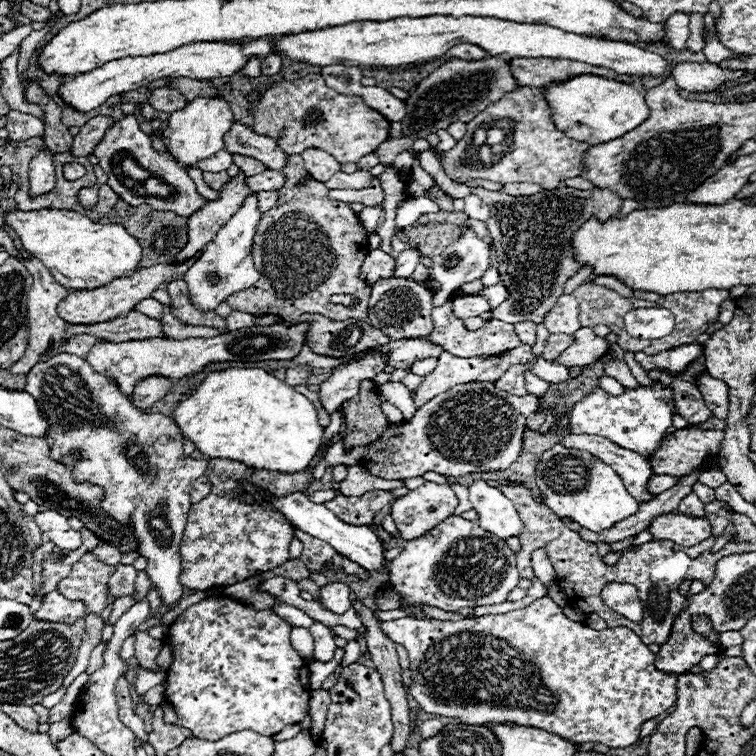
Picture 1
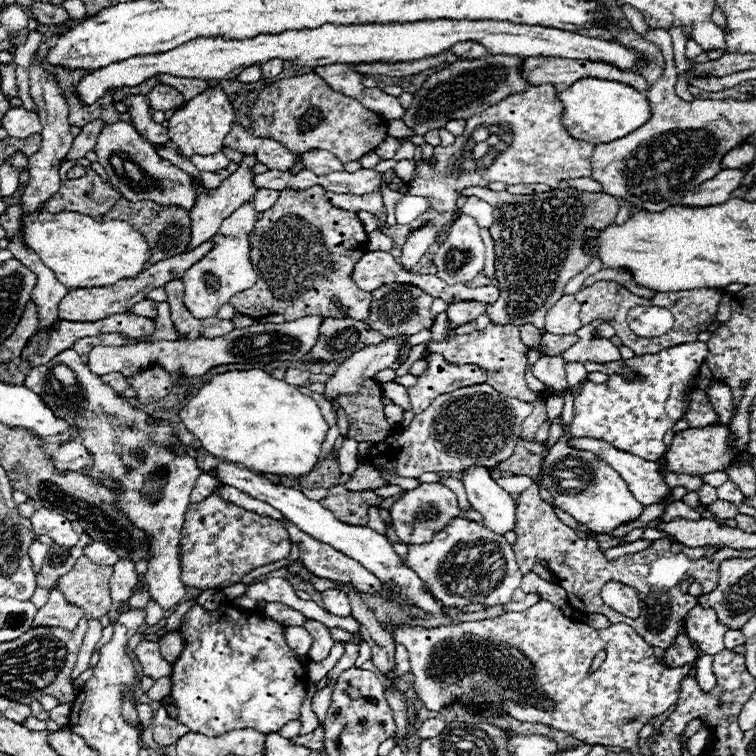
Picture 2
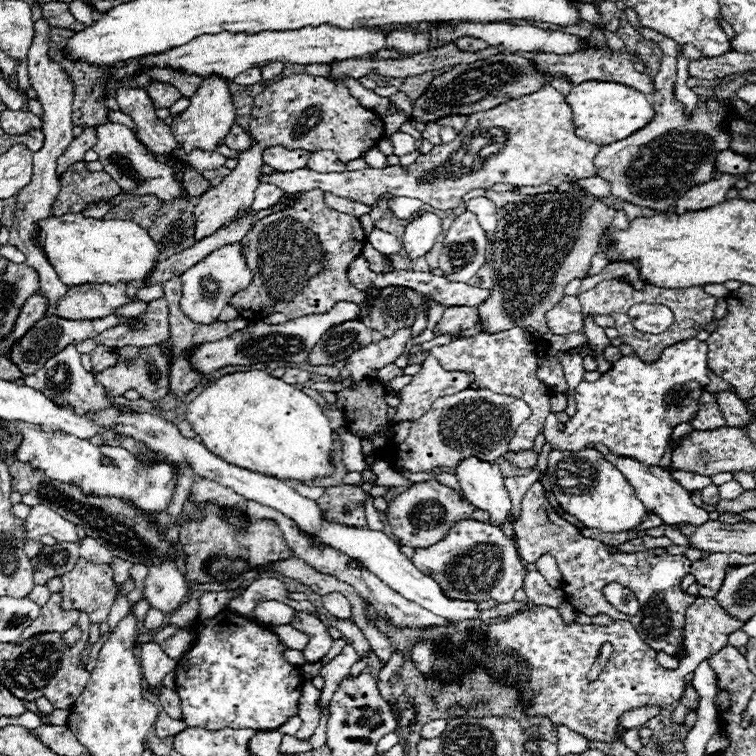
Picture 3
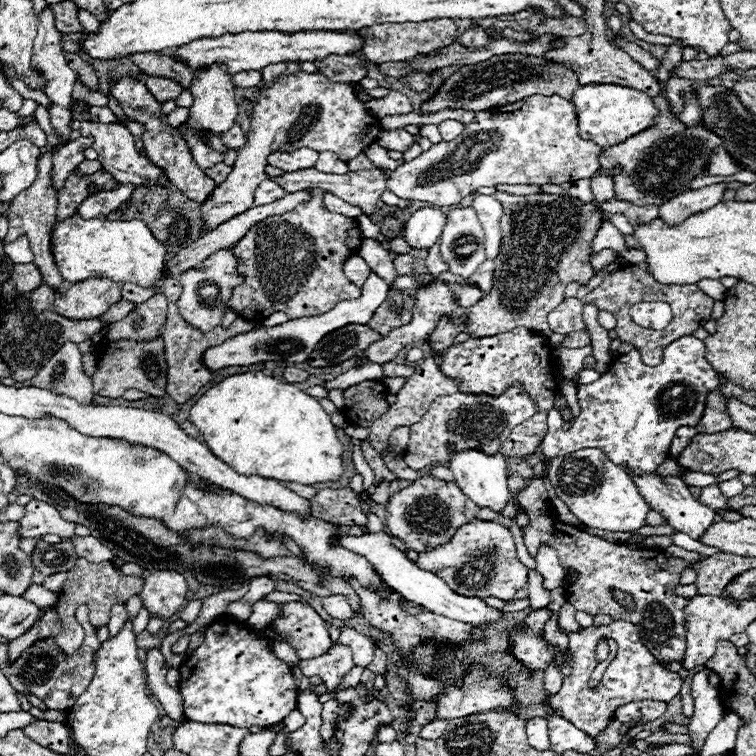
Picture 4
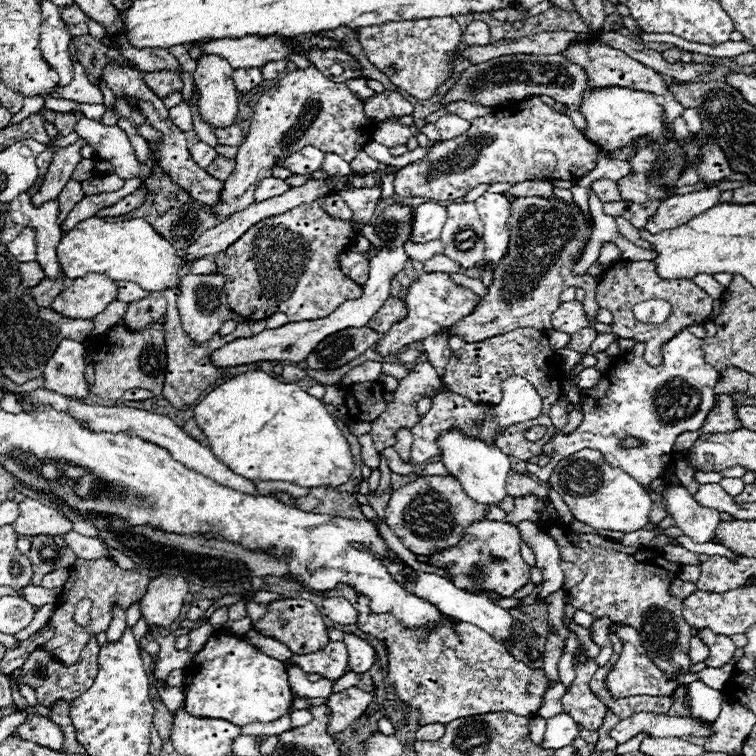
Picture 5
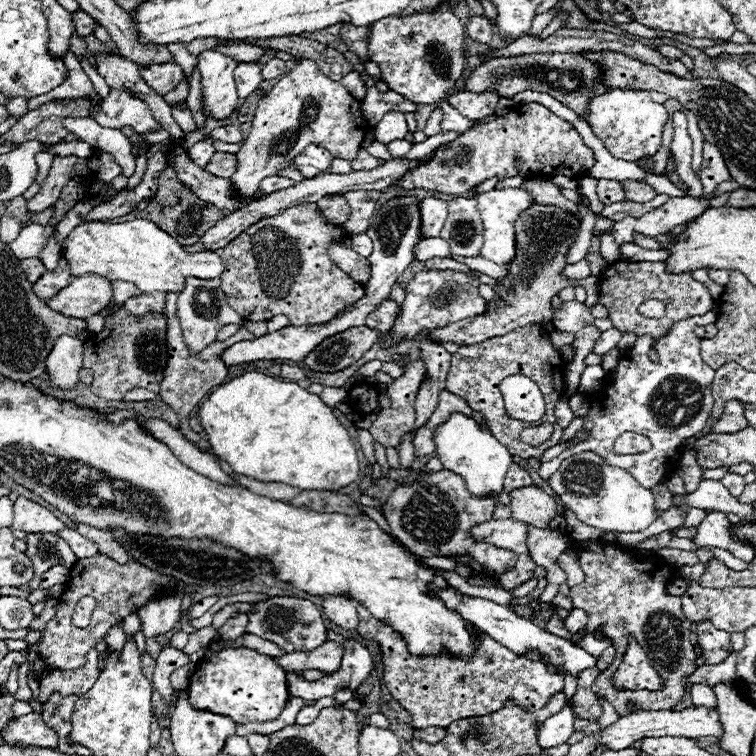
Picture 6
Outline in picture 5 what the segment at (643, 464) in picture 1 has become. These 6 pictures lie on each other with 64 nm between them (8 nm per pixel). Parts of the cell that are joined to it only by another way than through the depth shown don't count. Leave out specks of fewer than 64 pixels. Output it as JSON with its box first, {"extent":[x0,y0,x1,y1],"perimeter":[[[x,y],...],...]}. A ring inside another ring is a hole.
{"extent":[662,484,720,542],"perimeter":[[[682,484],[664,486],[662,496],[666,502],[666,512],[686,536],[694,542],[710,542],[716,526],[720,524],[720,514],[716,510],[700,506]]]}

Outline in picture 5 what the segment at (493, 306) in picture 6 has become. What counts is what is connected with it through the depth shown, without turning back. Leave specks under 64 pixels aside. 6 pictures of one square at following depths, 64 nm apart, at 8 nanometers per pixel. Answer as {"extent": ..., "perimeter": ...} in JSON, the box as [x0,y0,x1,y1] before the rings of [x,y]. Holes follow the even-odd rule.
{"extent":[450,196,598,342],"perimeter":[[[524,196],[510,202],[510,218],[506,226],[510,232],[508,256],[496,264],[488,294],[480,298],[472,314],[456,322],[450,332],[464,336],[466,342],[480,342],[522,326],[550,332],[550,316],[556,310],[556,304],[560,304],[562,290],[568,286],[584,288],[586,298],[592,298],[594,326],[598,312],[598,304],[594,300],[596,278],[590,274],[578,276],[572,272],[592,234],[592,224],[586,222],[582,210],[574,202],[564,202],[558,198]]]}

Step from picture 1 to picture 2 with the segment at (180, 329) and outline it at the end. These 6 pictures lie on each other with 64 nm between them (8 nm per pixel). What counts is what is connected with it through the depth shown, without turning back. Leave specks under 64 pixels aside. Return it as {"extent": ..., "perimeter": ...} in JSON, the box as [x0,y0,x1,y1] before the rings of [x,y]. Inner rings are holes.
{"extent":[142,302,178,340],"perimeter":[[[168,302],[158,304],[158,316],[154,320],[156,320],[156,334],[150,338],[142,338],[142,340],[178,340],[178,332],[170,318]]]}

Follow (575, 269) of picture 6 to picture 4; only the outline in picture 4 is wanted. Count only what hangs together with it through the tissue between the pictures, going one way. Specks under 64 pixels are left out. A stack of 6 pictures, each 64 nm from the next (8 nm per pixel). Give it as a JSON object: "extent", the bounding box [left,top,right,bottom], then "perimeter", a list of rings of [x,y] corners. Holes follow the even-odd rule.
{"extent":[592,220,624,254],"perimeter":[[[604,220],[604,224],[600,226],[596,238],[594,238],[594,244],[592,244],[592,254],[600,252],[602,248],[610,248],[614,252],[624,252],[624,240],[622,240],[622,234],[608,222]]]}

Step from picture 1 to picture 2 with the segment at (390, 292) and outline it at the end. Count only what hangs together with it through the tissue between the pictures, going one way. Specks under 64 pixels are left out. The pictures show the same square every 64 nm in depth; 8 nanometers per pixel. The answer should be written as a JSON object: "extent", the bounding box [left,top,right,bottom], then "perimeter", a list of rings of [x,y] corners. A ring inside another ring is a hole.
{"extent":[368,282,434,338],"perimeter":[[[400,282],[384,284],[372,292],[368,326],[372,326],[378,332],[384,332],[384,336],[388,336],[388,338],[412,336],[416,332],[430,330],[432,328],[432,314],[430,314],[432,300],[434,298],[430,294],[426,294],[424,290],[412,284],[400,284]]]}

